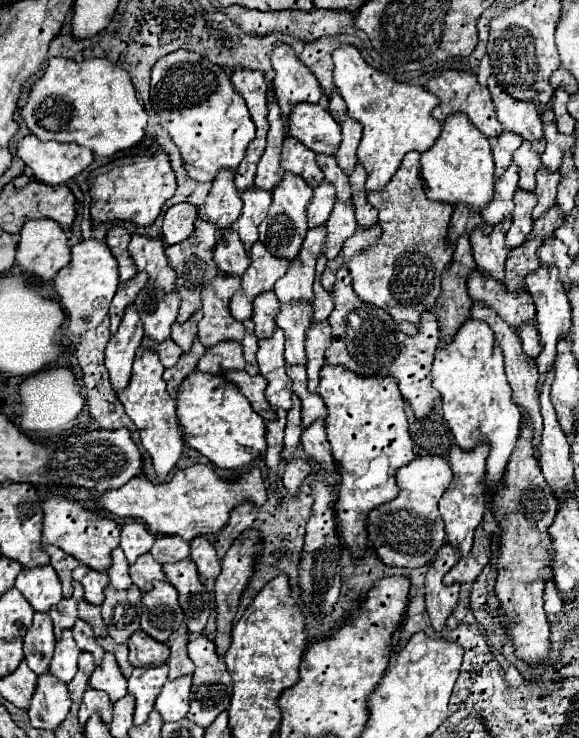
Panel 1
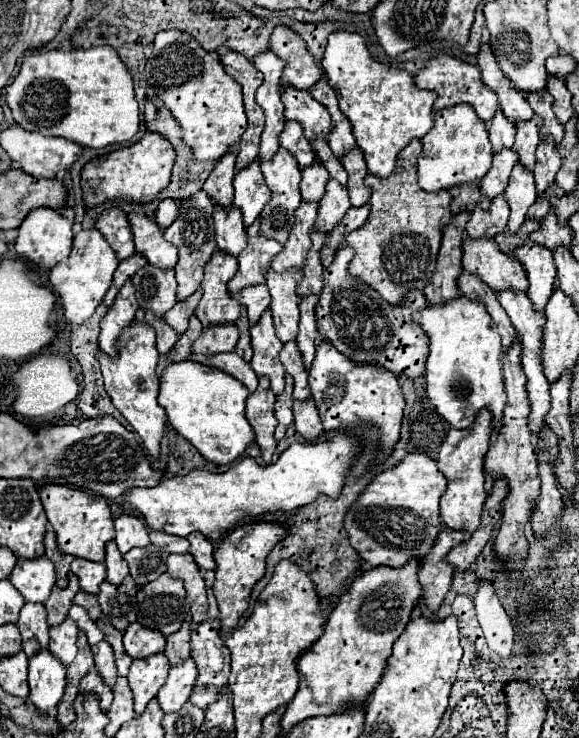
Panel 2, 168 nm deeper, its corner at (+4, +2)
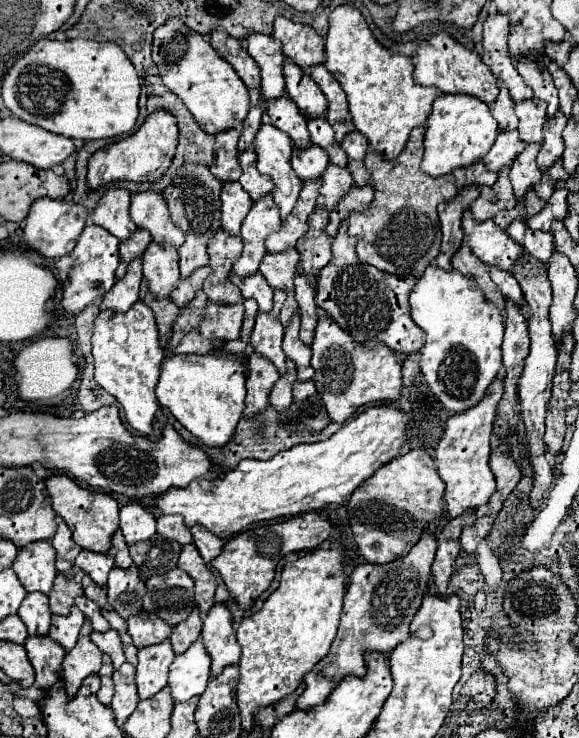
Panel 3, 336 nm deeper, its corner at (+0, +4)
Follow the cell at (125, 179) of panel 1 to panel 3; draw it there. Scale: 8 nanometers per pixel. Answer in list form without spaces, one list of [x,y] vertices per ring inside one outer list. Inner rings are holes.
[[[154,112],[146,118],[138,132],[126,136],[98,152],[94,152],[88,160],[88,176],[86,184],[90,190],[98,190],[110,182],[158,182],[164,172],[170,168],[172,158],[178,146],[178,126],[176,118],[170,112]]]

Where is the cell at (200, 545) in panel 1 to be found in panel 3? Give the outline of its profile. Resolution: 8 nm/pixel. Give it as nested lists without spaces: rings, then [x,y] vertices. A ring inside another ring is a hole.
[[[192,528],[190,532],[192,532],[192,536],[194,536],[194,544],[196,544],[196,548],[200,550],[202,560],[204,560],[206,564],[210,564],[210,562],[220,554],[224,542],[222,542],[218,536],[214,536],[212,532],[204,530],[204,528]]]

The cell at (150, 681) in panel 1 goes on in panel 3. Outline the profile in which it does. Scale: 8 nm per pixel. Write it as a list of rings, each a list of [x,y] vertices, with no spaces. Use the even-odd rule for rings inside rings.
[[[168,640],[138,650],[136,686],[140,700],[152,698],[168,684],[168,668],[172,662],[174,662],[174,650]]]

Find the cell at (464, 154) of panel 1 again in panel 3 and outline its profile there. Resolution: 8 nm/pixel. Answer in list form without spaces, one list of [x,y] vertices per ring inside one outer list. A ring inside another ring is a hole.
[[[438,94],[438,98],[434,100],[432,114],[428,118],[422,172],[436,178],[442,174],[450,174],[456,168],[470,166],[490,152],[496,136],[498,136],[498,122],[492,118],[488,104],[484,104],[474,96]]]

